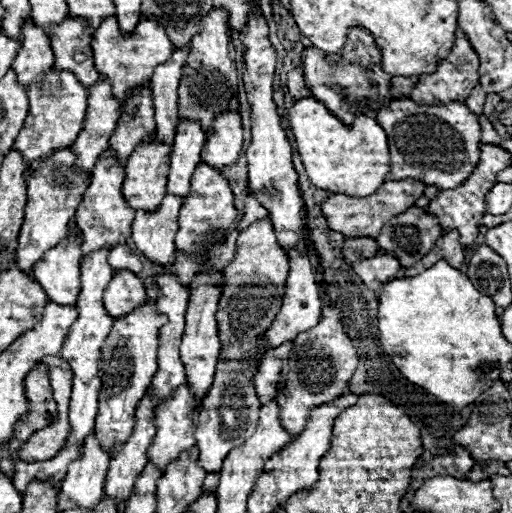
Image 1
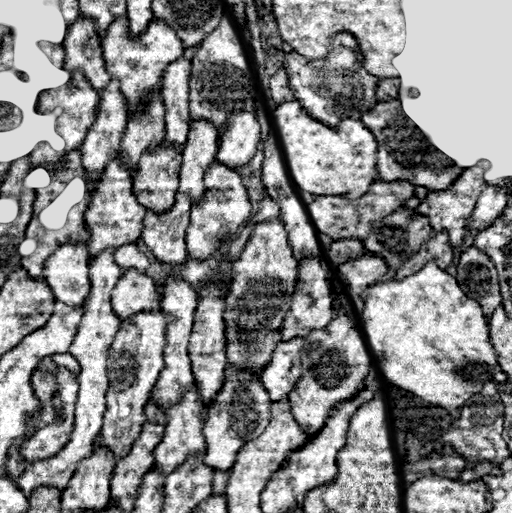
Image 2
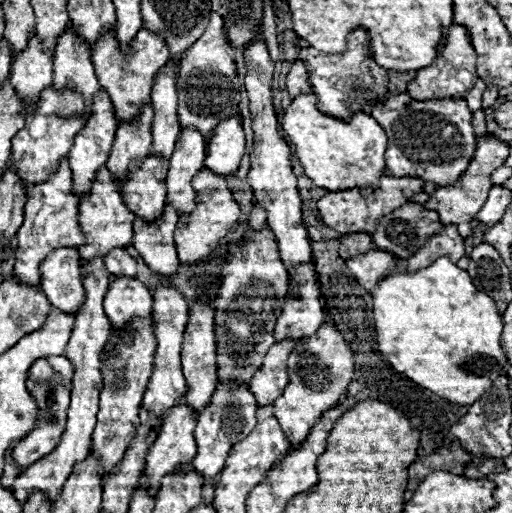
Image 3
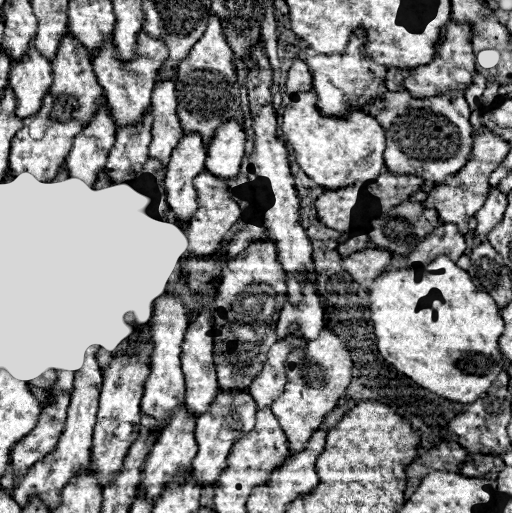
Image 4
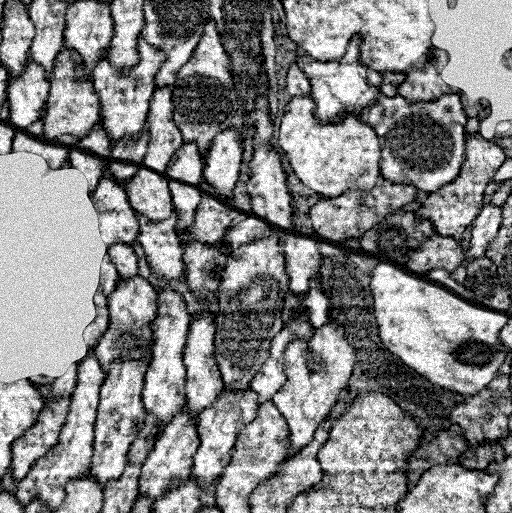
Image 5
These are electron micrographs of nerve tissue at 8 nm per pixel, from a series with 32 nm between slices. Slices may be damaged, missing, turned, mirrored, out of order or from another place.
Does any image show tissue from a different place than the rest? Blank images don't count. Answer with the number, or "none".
none

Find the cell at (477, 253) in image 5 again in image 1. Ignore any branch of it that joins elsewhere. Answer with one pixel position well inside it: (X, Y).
(499, 201)

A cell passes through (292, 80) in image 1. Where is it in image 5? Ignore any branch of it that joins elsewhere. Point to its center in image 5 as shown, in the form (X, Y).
(298, 84)

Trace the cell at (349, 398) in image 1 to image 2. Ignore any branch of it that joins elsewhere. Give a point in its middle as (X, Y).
(315, 465)

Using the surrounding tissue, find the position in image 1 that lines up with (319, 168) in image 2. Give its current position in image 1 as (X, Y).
(332, 164)

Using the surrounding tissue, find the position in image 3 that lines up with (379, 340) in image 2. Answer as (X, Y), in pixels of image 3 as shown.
(393, 335)

